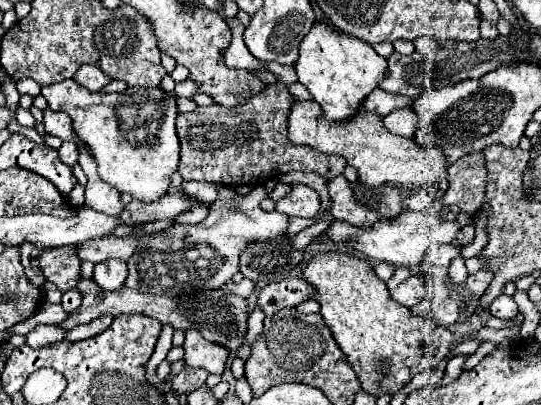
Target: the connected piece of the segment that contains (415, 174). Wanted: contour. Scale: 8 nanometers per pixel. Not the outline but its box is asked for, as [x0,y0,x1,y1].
[289,98,447,188]

